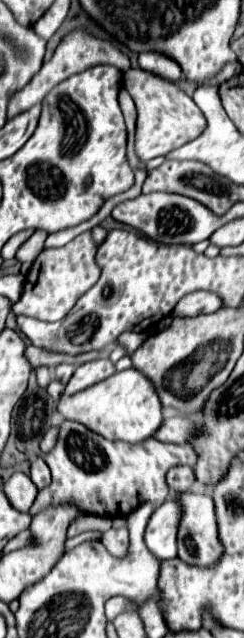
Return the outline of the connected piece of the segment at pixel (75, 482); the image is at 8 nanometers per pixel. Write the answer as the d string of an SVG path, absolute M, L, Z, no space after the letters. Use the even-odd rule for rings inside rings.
M63 421L63 425L59 427L55 447L43 459L51 469L53 481L49 487L39 491L33 507L29 509L31 515L49 505L73 499L79 505L79 509L91 515L121 517L135 511L139 505L147 501L161 505L169 495L169 487L165 483L167 471L177 465L195 467L197 449L187 443L185 445L163 443L155 437L135 445L123 441L107 441L95 431L89 431L83 423Z

